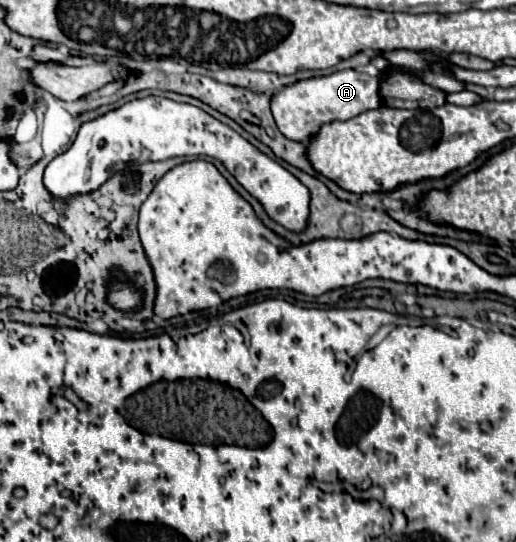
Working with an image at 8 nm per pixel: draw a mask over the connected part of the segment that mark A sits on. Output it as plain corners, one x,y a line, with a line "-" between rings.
339,70
329,76
301,80
283,92
275,94
271,100
271,112
275,116
277,128
281,134
295,142
309,142
313,136
319,134
323,124
335,120
351,120
365,110
381,106
381,76
369,76
357,70

